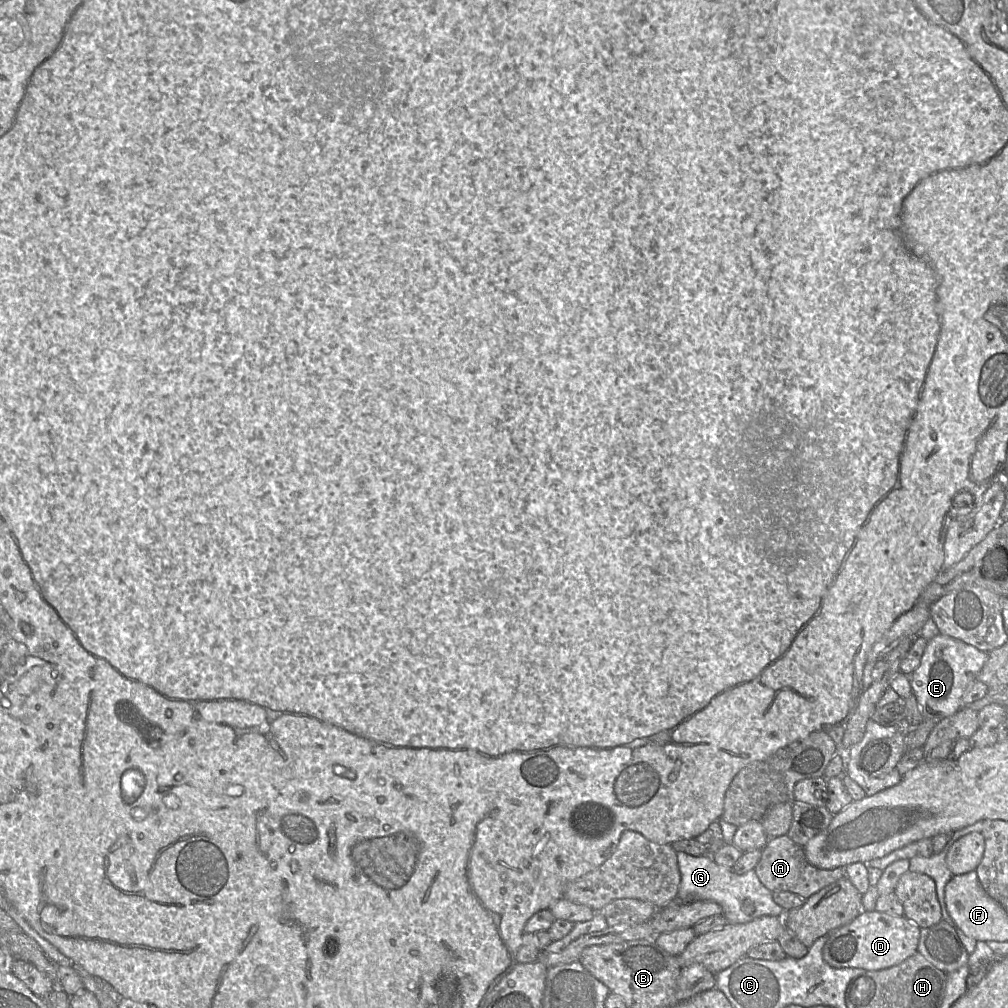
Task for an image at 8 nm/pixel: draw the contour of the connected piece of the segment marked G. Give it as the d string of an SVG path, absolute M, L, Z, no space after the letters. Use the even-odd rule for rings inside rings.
M678 851L677 860L680 870L677 899L681 903L698 900L714 901L722 907L722 914L730 924L746 923L764 915L784 917L787 912L773 900L772 892L759 880L754 869L737 874L731 868L717 864L707 854L693 856ZM746 899L751 900L755 906L752 914L746 914L742 909Z

